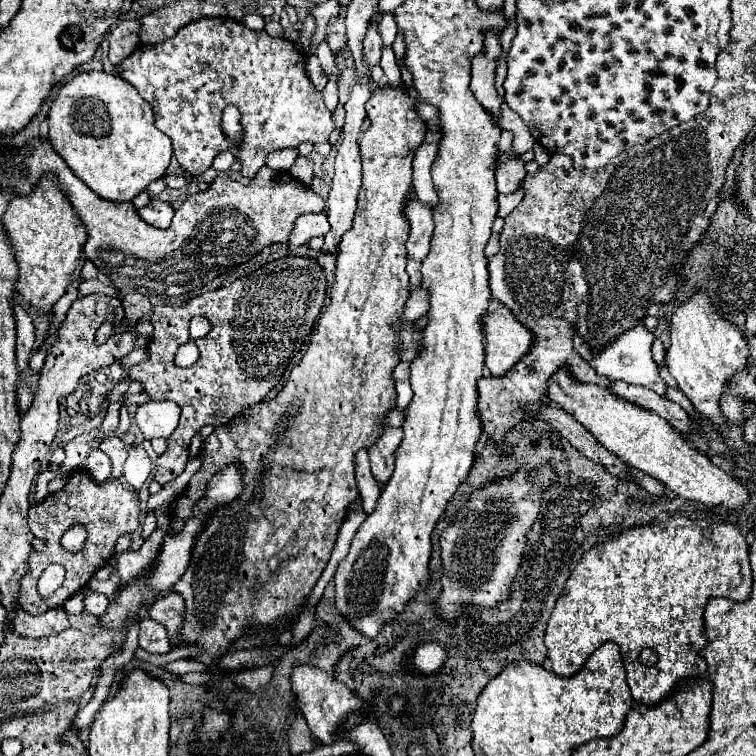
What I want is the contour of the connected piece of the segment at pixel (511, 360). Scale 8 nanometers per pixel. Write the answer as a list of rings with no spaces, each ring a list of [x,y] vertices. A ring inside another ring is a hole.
[[[492,306],[484,318],[486,334],[486,368],[494,376],[504,376],[534,346],[534,334],[506,306]]]

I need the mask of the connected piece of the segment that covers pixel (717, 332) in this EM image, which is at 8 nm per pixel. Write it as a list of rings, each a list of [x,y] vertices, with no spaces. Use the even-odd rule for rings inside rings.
[[[696,290],[688,300],[684,300],[672,314],[672,330],[670,330],[670,348],[666,352],[666,364],[676,378],[678,388],[688,396],[688,400],[708,418],[726,438],[726,444],[740,454],[750,452],[752,444],[744,442],[740,426],[728,426],[720,412],[720,396],[724,382],[738,370],[744,368],[748,358],[748,346],[742,332],[720,316],[708,296],[706,290]]]

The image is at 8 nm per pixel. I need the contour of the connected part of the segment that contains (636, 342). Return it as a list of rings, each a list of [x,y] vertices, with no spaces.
[[[642,324],[622,332],[620,336],[616,336],[610,344],[606,344],[604,348],[600,350],[592,350],[590,344],[584,342],[584,338],[576,332],[574,334],[574,350],[600,374],[600,376],[606,376],[610,382],[614,380],[624,380],[628,384],[638,384],[638,386],[646,386],[654,392],[660,392],[662,396],[666,396],[666,384],[664,380],[660,378],[658,374],[658,368],[656,368],[656,362],[652,360],[652,342],[654,342],[654,334],[644,328]]]

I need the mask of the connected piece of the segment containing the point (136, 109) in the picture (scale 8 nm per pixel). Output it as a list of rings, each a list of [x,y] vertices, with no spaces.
[[[80,72],[70,82],[66,82],[58,96],[54,98],[48,114],[50,122],[50,142],[52,148],[64,158],[70,170],[90,186],[98,196],[110,202],[130,202],[142,190],[148,188],[150,182],[164,176],[172,158],[172,144],[164,132],[160,132],[154,124],[152,106],[136,92],[132,84],[122,80],[120,76],[106,72]]]

